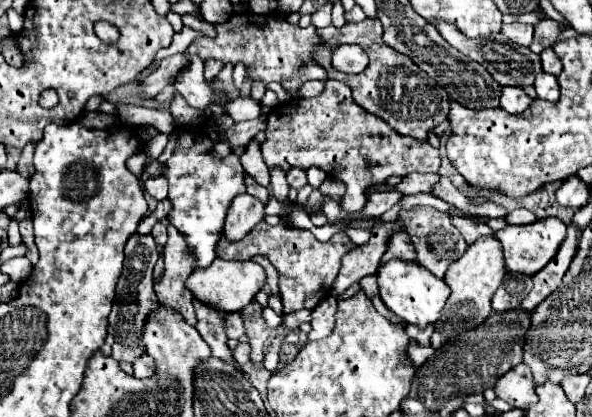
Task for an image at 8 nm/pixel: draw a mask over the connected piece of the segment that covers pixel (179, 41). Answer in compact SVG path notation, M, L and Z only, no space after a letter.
M183 28L180 33L175 33L172 43L169 47L162 48L157 52L153 63L143 70L138 76L139 81L144 80L148 75L157 69L162 59L175 55L177 53L184 53L187 47L203 33L194 31L191 28Z

